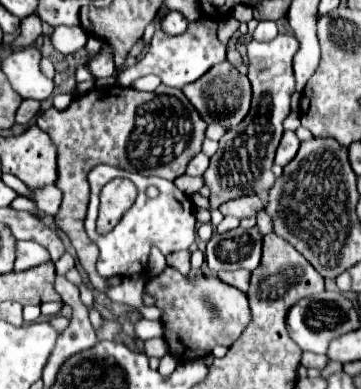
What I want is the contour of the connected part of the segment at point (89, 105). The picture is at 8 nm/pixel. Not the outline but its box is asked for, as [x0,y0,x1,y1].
[36,85,206,291]

